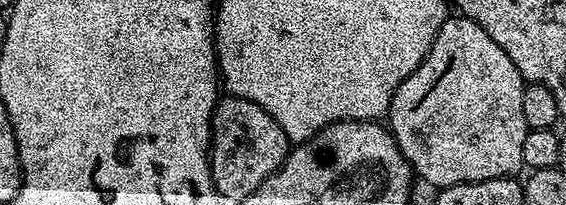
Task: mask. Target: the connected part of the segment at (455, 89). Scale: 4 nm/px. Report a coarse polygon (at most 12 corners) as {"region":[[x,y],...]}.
{"region":[[446,18],[387,126],[433,189],[516,176],[527,80]]}

